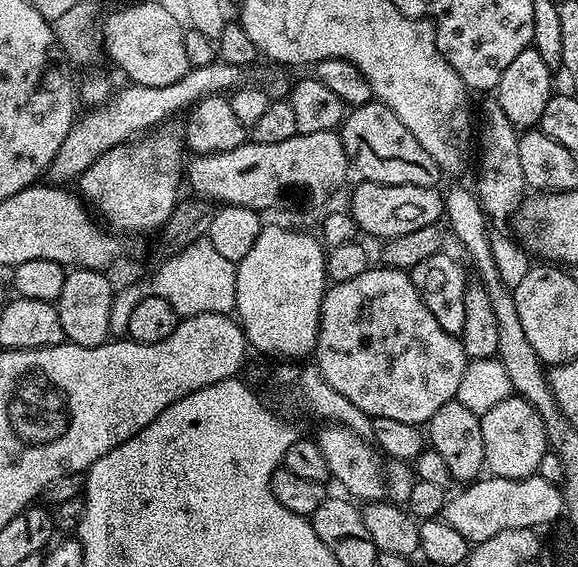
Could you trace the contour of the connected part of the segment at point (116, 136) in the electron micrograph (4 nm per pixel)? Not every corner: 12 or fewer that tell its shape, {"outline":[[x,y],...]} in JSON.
{"outline":[[189,67],[174,85],[128,87],[73,122],[47,174],[73,182],[102,153],[159,128],[247,67]]}

